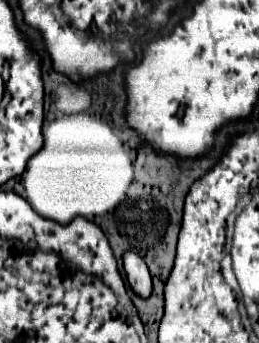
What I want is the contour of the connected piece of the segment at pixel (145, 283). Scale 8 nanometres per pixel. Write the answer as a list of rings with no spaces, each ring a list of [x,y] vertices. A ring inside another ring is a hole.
[[[124,251],[122,263],[124,263],[124,271],[126,271],[130,287],[140,297],[148,297],[152,293],[152,279],[150,279],[150,271],[148,271],[146,263],[140,259],[140,255],[134,251]]]

